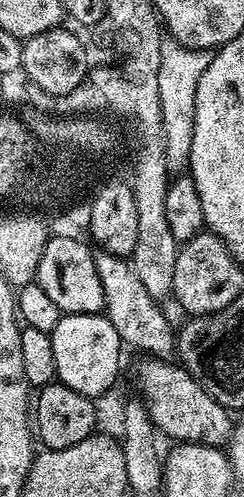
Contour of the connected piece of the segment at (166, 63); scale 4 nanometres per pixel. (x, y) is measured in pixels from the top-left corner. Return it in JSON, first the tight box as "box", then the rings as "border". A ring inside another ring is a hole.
{"box":[158,42,209,165],"border":[[[168,42],[160,50],[160,73],[158,94],[162,106],[162,122],[166,134],[166,158],[169,165],[184,164],[192,149],[194,138],[194,110],[196,109],[196,83],[206,70],[209,53],[204,50],[181,48],[175,42]]]}

